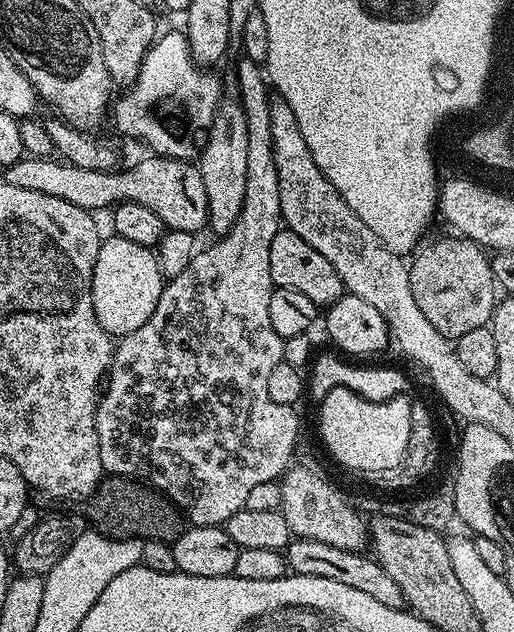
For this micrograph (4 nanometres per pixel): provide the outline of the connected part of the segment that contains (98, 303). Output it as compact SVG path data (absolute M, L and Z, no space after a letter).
M115 234L109 237L109 240L108 237L101 239L98 258L94 262L92 301L94 314L109 336L123 338L138 330L138 326L154 314L154 306L158 306L166 278L153 249L138 246L138 242L130 242L130 238Z

